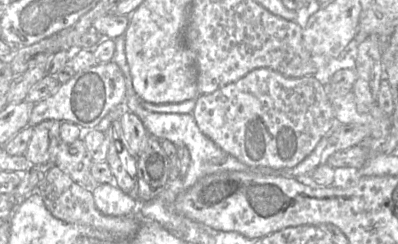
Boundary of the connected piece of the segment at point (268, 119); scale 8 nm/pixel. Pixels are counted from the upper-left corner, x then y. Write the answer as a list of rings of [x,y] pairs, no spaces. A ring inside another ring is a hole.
[[[256,68],[239,80],[195,98],[191,113],[202,133],[251,166],[292,168],[304,160],[335,123],[325,85],[313,75],[292,78]]]

